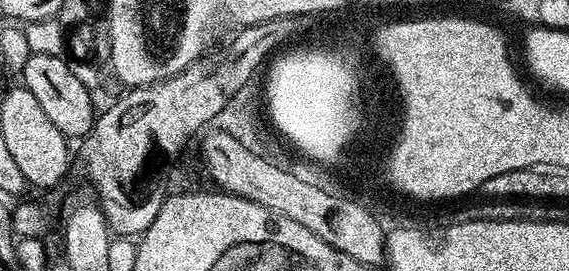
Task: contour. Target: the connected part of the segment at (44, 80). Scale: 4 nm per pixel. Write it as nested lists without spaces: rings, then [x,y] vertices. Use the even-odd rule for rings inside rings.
[[[31,53],[21,72],[21,85],[22,88],[33,91],[37,103],[41,103],[45,115],[49,115],[50,121],[57,126],[57,131],[61,131],[68,139],[82,139],[95,126],[97,108],[95,109],[95,101],[91,98],[92,90],[77,79],[71,70],[71,64],[66,56]]]

